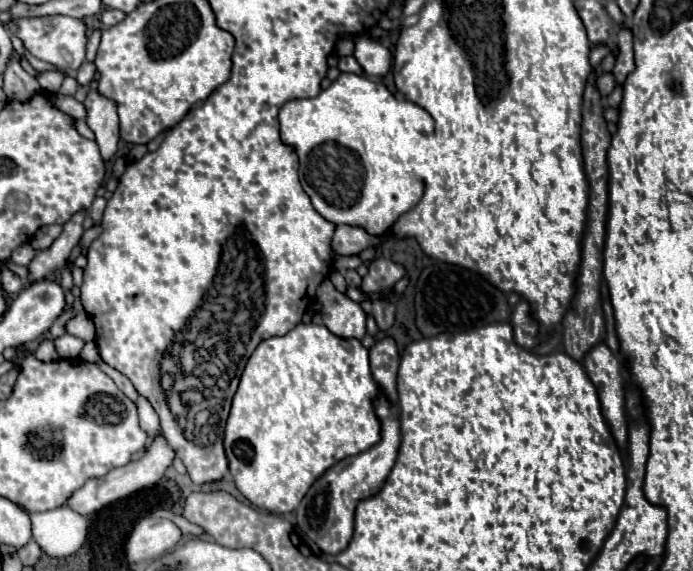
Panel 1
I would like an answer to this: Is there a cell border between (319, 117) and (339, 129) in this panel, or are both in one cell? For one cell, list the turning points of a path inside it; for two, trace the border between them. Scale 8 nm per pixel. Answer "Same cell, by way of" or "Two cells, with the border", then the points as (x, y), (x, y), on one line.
Same cell, by way of (328, 129)

